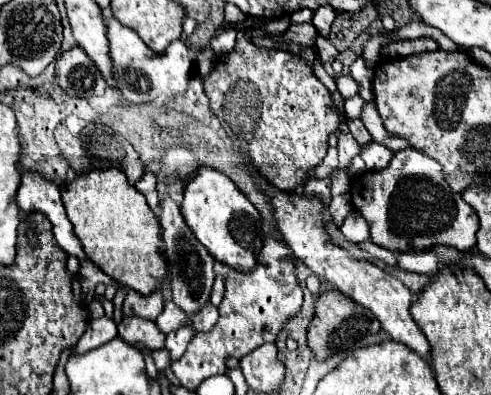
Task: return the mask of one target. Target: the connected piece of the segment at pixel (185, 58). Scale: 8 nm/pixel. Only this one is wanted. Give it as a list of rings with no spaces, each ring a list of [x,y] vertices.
[[[108,19],[108,41],[110,41],[110,55],[114,63],[114,77],[118,81],[120,93],[128,103],[146,103],[156,97],[174,99],[184,95],[190,81],[192,71],[192,57],[190,51],[182,41],[174,41],[162,53],[152,53],[144,41],[128,27],[116,23],[116,19]]]

